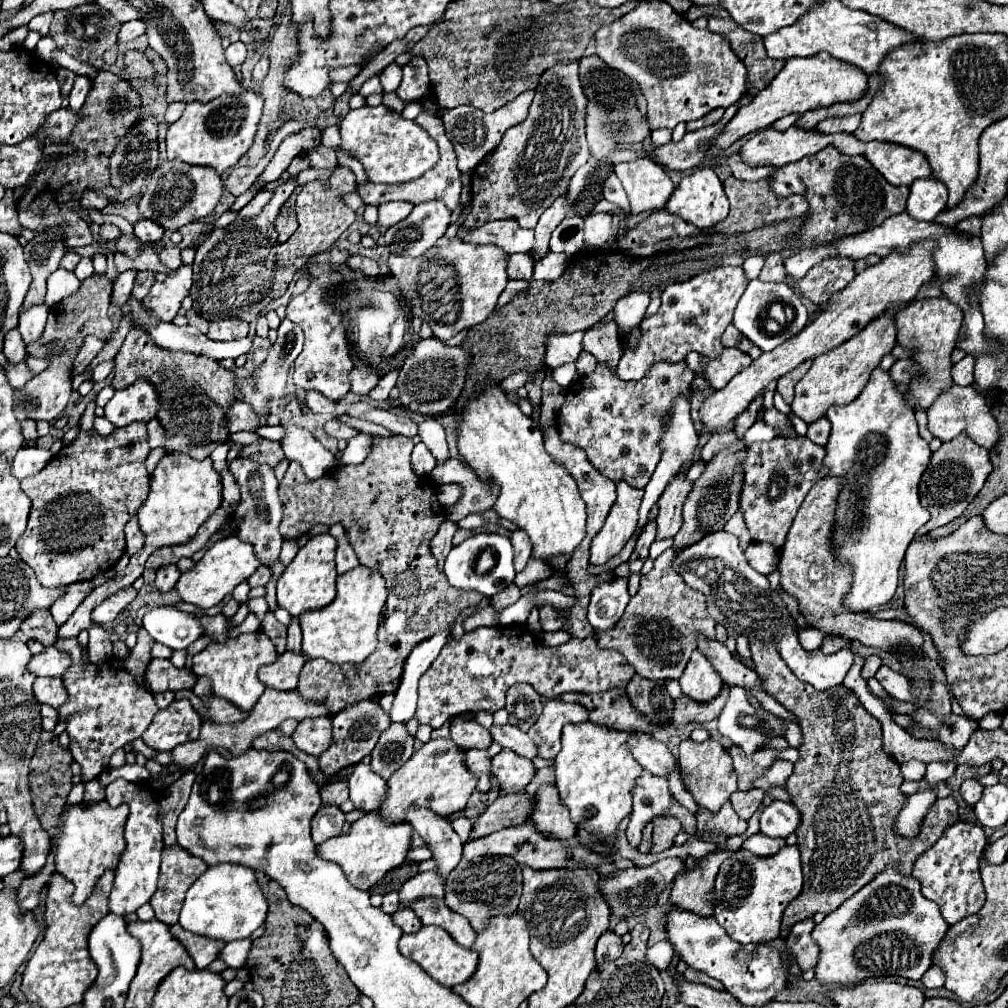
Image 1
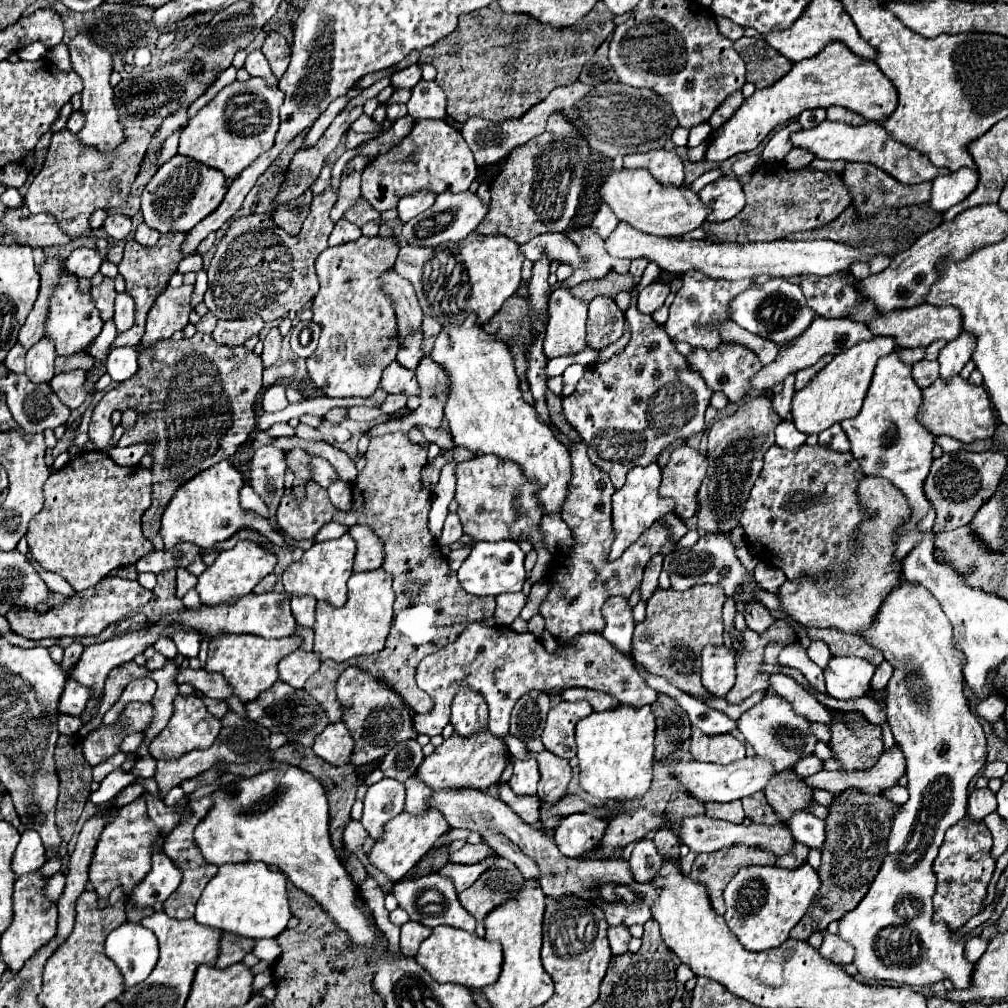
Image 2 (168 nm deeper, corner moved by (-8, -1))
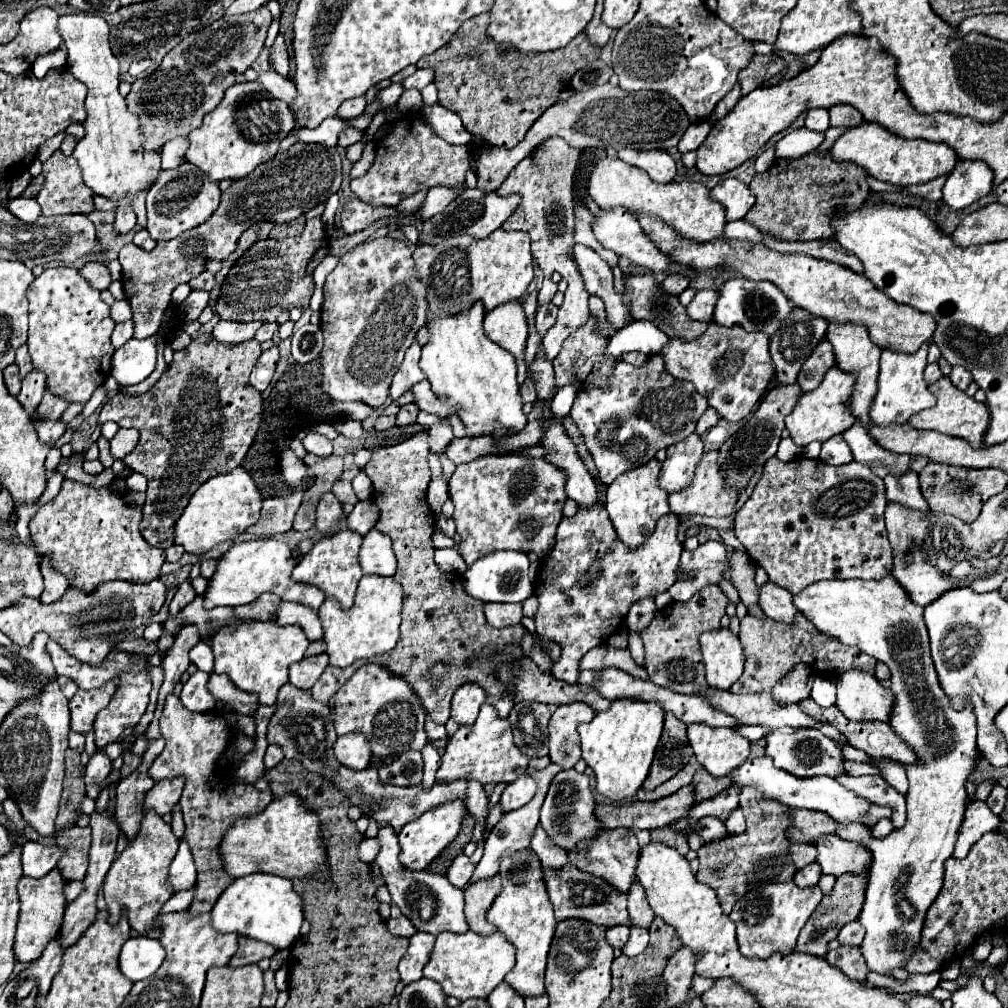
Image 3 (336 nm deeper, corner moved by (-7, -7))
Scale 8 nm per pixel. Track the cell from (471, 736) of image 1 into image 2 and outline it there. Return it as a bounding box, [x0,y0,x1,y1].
[451,688,487,736]

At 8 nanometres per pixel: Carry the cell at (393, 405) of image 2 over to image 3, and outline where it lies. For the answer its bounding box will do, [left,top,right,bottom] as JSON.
[396,404,418,426]

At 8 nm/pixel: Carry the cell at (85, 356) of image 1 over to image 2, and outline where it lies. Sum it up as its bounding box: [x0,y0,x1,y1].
[49,370,87,408]

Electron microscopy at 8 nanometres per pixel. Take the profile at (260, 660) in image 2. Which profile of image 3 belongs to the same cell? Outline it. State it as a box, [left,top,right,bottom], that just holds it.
[210,620,308,706]

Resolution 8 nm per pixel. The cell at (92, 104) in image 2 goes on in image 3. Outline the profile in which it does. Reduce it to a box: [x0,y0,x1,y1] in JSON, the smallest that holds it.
[58,12,162,236]

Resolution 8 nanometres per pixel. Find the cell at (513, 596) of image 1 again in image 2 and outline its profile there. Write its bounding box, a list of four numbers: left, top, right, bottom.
[495,592,525,626]

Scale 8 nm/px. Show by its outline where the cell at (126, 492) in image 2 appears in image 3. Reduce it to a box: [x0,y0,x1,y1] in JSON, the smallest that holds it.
[30,480,164,592]

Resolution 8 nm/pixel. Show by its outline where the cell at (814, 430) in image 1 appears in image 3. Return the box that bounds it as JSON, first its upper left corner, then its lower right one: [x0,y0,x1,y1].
[820,436,852,464]

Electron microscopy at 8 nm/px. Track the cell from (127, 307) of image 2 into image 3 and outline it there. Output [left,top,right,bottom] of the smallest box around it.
[112,320,134,348]

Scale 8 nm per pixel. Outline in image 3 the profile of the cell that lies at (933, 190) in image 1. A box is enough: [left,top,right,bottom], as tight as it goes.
[942,160,992,210]

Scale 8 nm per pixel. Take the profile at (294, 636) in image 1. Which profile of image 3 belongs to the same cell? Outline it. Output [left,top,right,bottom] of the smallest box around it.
[204,538,324,610]

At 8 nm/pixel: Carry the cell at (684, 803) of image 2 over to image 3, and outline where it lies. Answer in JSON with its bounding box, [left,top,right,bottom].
[692,768,728,804]

